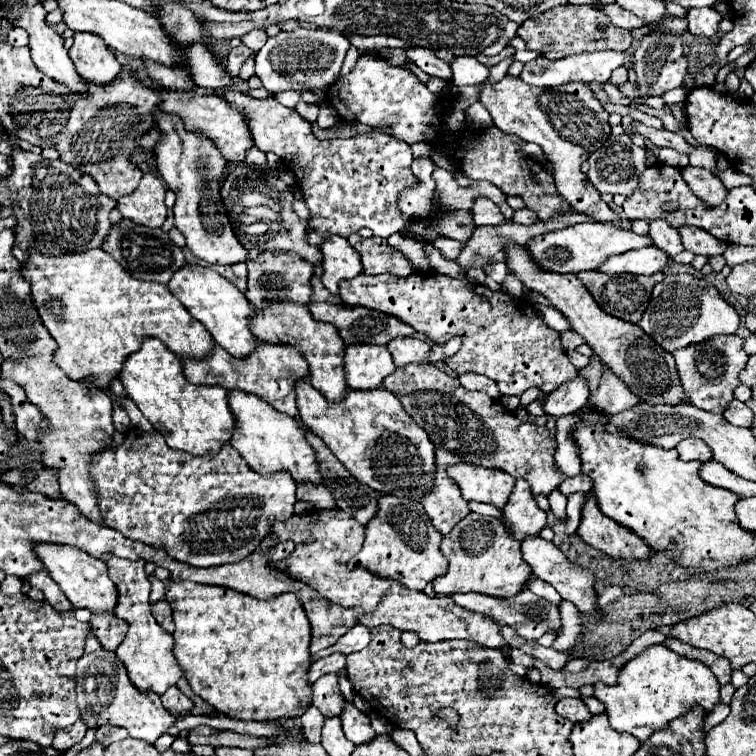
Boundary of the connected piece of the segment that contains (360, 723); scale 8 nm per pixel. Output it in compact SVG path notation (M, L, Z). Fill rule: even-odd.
M350 701L344 703L344 709L340 713L340 721L342 721L342 729L344 729L346 739L350 739L354 745L368 743L376 735L370 725L370 719L360 709L356 709L354 703L350 703Z

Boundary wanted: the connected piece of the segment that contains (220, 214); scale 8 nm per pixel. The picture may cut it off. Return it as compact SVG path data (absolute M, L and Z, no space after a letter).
M157 109L154 111L154 121L166 135L164 143L160 141L160 145L154 147L156 169L162 175L164 183L176 193L176 205L172 211L176 219L176 229L182 231L182 235L186 237L186 247L210 265L234 265L248 261L248 249L244 249L236 239L220 199L220 181L224 179L224 169L228 161L212 145L212 141L188 133L177 115Z

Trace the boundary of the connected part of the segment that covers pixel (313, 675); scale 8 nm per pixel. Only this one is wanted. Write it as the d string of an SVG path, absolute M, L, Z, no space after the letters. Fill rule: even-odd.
M332 653L328 657L322 657L314 661L308 669L308 681L316 681L322 673L346 673L344 669L344 655L342 653Z

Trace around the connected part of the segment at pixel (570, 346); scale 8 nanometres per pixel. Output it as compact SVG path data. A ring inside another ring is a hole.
M568 329L568 331L562 331L562 333L560 333L560 341L562 341L562 347L564 347L566 351L570 351L580 346L584 339L582 339L576 331Z

